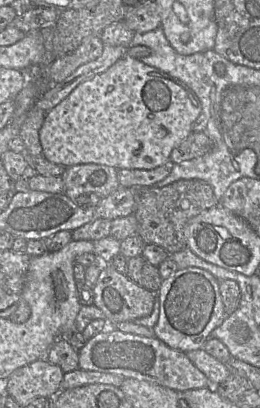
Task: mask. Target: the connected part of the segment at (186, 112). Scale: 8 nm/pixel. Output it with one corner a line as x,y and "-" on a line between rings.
124,55
105,72
79,84
62,102
46,112
39,131
42,155
64,167
94,163
116,169
151,170
170,160
172,150
192,132
192,125
201,113
201,102
183,81

